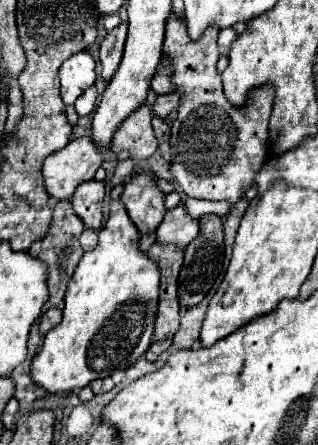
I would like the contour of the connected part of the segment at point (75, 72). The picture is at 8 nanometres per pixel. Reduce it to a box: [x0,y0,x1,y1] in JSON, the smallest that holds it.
[58,51,96,105]

